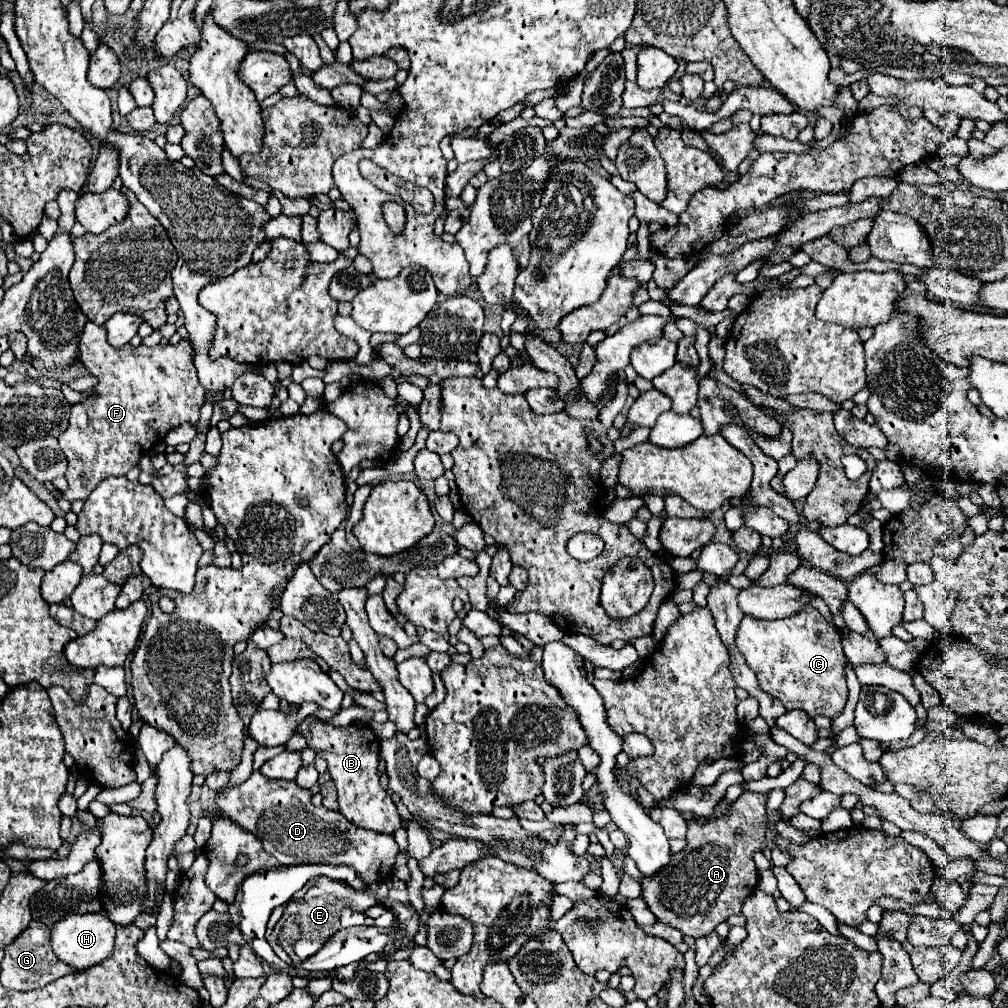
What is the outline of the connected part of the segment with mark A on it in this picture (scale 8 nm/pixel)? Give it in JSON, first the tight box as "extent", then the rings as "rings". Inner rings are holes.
{"extent":[643,792,767,938],"rings":[[[745,792],[741,794],[733,804],[731,812],[713,820],[699,820],[693,818],[687,822],[687,846],[671,854],[671,862],[661,868],[655,876],[643,876],[643,900],[649,906],[649,910],[655,914],[655,918],[667,926],[673,926],[681,930],[687,936],[699,938],[715,930],[719,922],[723,922],[731,914],[741,914],[743,898],[749,896],[757,888],[759,872],[753,862],[753,852],[765,848],[765,802],[767,794],[757,792]],[[735,832],[741,832],[743,838],[735,838]]]}

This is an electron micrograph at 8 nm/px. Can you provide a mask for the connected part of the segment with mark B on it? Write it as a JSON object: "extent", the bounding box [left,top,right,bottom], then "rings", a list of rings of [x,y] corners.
{"extent":[297,716,401,834],"rings":[[[309,716],[303,720],[303,724],[299,724],[297,732],[301,732],[307,738],[307,744],[327,760],[327,770],[335,780],[339,794],[339,812],[343,812],[343,816],[359,828],[367,828],[381,834],[395,834],[401,826],[401,818],[397,814],[395,802],[383,790],[381,778],[377,774],[379,738],[371,732],[371,728],[363,724],[351,724],[347,728],[329,728],[329,724]]]}

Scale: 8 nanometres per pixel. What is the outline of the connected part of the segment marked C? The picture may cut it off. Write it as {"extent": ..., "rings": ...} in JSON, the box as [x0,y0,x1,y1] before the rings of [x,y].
{"extent":[735,606,847,718],"rings":[[[811,606],[801,608],[797,614],[789,618],[779,620],[755,620],[751,616],[745,616],[739,624],[735,644],[745,656],[747,664],[757,674],[759,686],[779,698],[787,710],[805,710],[811,718],[823,714],[823,716],[839,716],[847,702],[847,680],[845,680],[845,654],[841,648],[841,632],[825,622],[825,618]]]}

